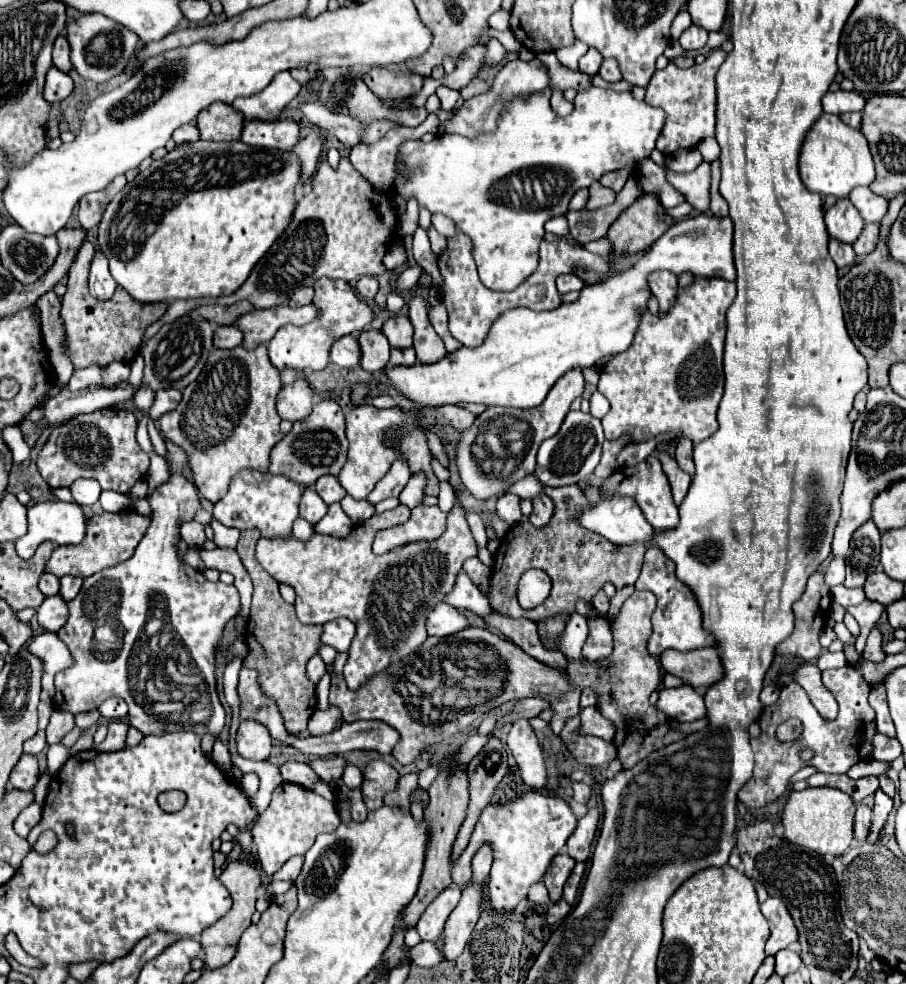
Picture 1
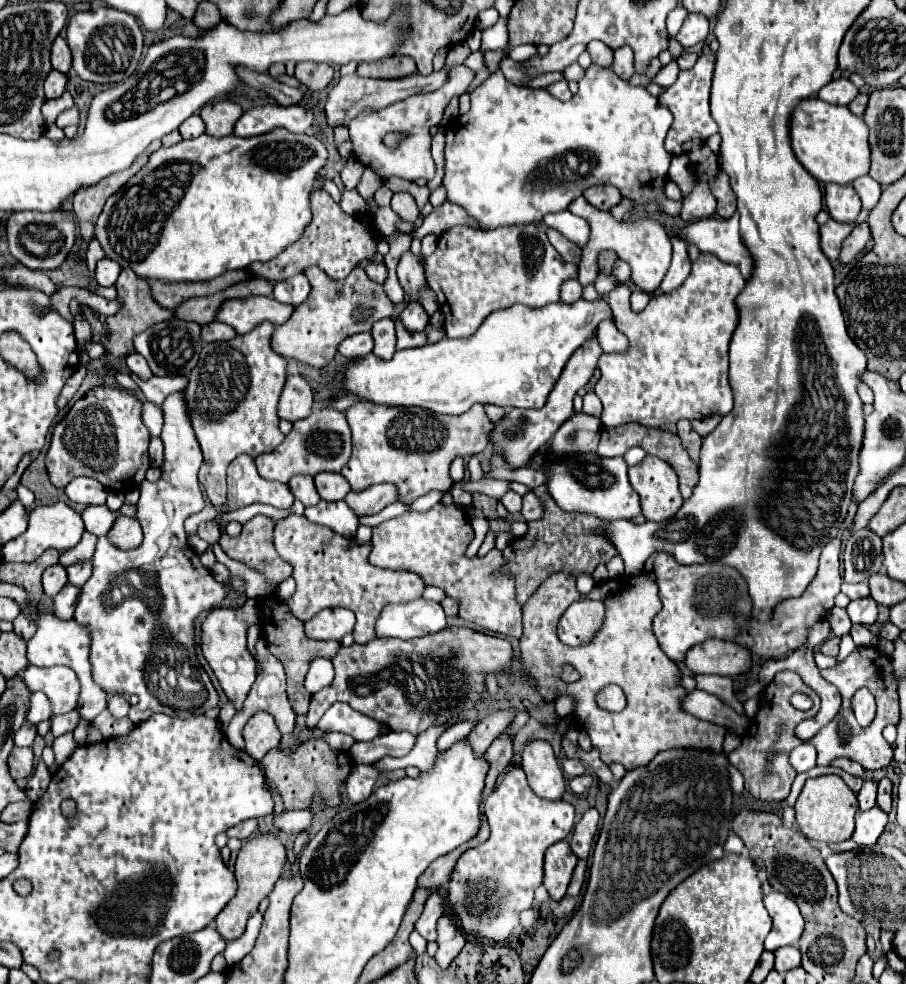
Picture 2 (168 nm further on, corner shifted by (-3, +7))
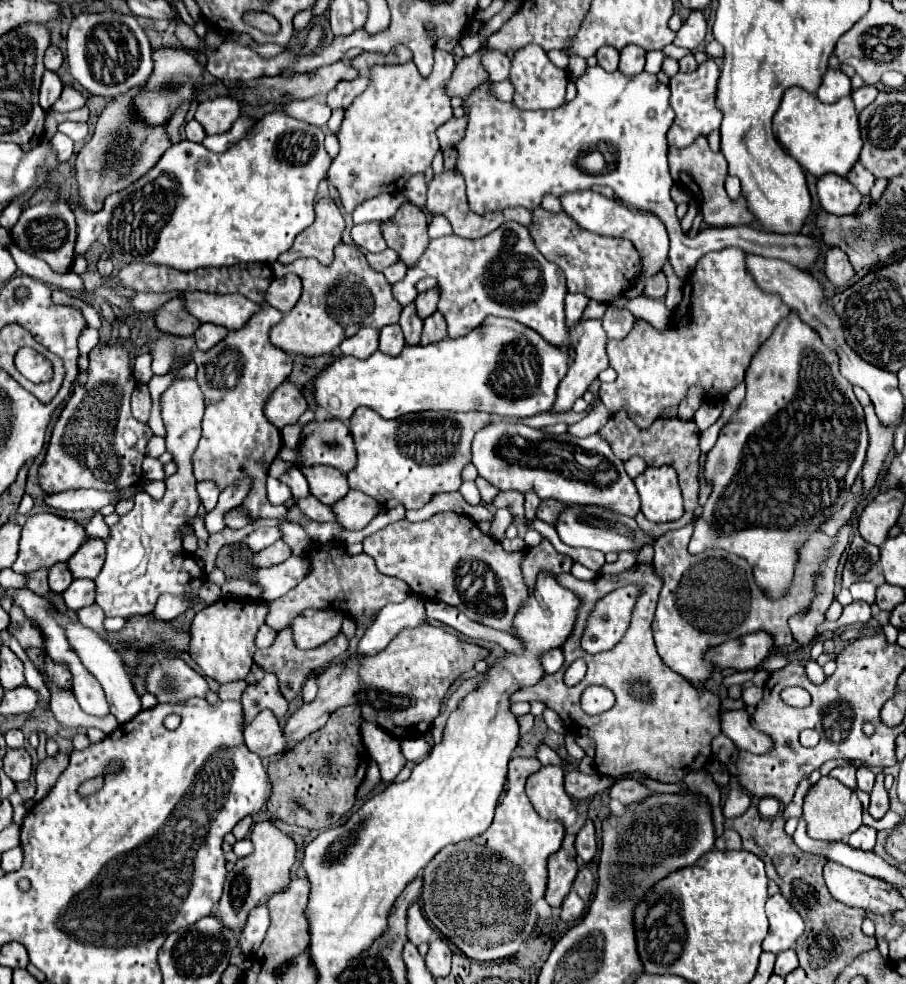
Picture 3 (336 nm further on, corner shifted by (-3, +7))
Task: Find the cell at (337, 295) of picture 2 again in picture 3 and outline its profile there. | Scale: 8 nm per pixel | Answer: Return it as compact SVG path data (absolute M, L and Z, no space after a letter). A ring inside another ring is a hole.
M339 244L335 248L335 260L331 266L323 266L313 258L301 258L293 264L271 264L273 272L293 272L303 280L303 294L297 306L281 318L279 324L271 328L271 342L287 354L299 356L323 356L331 354L345 338L353 336L361 326L383 328L387 324L397 324L401 314L401 304L391 294L391 284L381 272L373 272L357 246ZM341 272L351 272L357 276L357 282L339 282ZM331 292L331 310L327 306L327 296Z

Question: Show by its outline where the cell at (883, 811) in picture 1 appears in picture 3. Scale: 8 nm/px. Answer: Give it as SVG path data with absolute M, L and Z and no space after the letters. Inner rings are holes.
M859 826L859 830L855 830L851 836L849 836L849 844L853 848L861 848L861 850L871 850L875 846L875 840L877 840L877 830L871 828L871 826Z

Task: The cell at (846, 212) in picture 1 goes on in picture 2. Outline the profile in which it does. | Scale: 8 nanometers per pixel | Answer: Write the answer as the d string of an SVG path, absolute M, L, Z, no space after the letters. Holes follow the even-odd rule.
M825 184L825 206L829 216L843 224L851 224L851 220L857 220L861 212L861 200L849 184Z

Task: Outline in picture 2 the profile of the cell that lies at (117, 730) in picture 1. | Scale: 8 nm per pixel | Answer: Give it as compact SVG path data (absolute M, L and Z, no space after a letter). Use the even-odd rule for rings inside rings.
M115 694L107 700L107 710L115 716L115 718L125 718L129 712L129 700L123 694Z

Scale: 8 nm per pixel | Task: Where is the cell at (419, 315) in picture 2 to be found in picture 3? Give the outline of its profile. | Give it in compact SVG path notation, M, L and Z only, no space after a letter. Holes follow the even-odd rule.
M439 288L423 292L415 298L415 308L417 308L417 316L421 320L425 320L427 316L431 316L437 310L437 300L439 300Z

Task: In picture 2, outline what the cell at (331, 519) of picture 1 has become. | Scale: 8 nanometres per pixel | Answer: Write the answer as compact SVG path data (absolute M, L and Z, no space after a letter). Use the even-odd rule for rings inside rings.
M319 500L315 506L305 508L305 516L307 516L307 520L327 526L345 538L355 536L357 526L359 526L357 516L353 516L353 512L349 512L349 506L343 500L339 500L339 502Z

